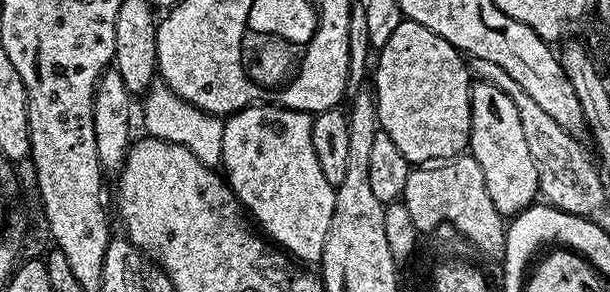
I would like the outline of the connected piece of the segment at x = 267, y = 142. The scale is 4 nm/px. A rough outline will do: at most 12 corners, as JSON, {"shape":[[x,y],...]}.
{"shape":[[312,113],[226,117],[221,168],[266,239],[322,261],[336,185]]}

